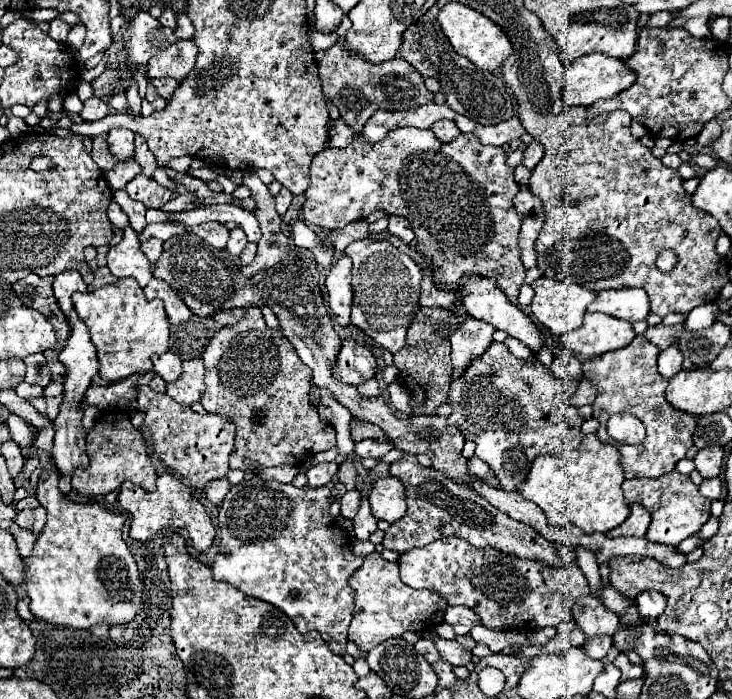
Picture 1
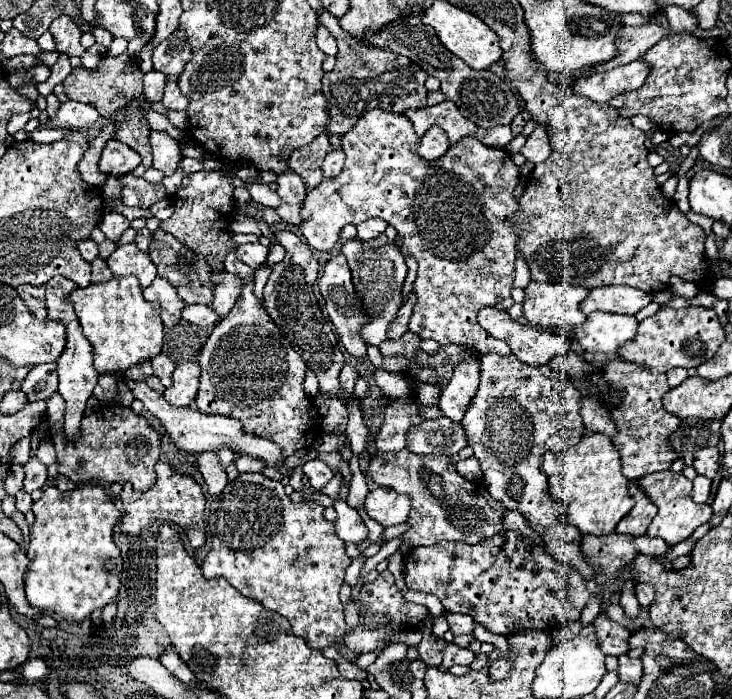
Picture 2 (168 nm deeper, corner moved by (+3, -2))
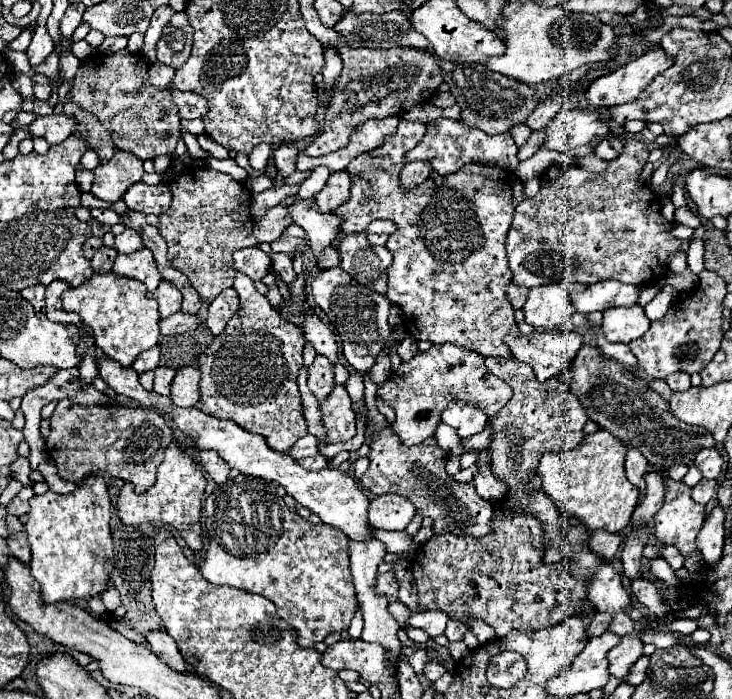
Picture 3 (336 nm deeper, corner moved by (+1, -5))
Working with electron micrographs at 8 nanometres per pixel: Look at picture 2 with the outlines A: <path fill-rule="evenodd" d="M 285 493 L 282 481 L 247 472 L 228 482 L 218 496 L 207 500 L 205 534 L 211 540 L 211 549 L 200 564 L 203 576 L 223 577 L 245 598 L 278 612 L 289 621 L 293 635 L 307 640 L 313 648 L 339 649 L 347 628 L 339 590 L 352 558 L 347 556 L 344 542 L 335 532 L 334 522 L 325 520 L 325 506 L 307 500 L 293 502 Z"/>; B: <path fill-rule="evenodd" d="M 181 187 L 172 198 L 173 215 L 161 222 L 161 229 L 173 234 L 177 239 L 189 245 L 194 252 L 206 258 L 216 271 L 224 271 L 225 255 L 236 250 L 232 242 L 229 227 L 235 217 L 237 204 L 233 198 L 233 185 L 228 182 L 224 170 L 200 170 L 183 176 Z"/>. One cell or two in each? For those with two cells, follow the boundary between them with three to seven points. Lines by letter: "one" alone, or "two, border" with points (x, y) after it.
A: one
B: one

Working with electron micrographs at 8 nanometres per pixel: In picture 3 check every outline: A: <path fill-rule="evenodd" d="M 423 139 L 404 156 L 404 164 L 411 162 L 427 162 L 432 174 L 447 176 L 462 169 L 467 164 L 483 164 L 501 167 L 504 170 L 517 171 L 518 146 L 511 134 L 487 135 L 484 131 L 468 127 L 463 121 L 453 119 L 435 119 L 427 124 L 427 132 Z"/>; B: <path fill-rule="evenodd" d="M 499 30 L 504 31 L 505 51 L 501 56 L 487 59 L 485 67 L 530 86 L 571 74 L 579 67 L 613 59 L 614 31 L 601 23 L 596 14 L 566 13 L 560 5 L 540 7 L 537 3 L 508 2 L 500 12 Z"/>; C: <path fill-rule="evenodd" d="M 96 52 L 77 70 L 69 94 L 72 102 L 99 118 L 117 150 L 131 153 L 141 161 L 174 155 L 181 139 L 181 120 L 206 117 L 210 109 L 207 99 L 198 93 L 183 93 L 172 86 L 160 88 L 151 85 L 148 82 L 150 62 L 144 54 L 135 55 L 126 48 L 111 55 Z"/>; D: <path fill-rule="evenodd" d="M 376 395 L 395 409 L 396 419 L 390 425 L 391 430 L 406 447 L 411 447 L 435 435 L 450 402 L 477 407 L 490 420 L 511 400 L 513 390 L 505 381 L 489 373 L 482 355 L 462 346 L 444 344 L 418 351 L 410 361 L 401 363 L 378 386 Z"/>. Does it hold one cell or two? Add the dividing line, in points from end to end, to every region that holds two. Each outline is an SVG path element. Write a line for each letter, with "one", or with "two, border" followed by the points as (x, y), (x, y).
A: one
B: one
C: two, border (173, 89), (171, 96), (178, 115), (182, 119)
D: one

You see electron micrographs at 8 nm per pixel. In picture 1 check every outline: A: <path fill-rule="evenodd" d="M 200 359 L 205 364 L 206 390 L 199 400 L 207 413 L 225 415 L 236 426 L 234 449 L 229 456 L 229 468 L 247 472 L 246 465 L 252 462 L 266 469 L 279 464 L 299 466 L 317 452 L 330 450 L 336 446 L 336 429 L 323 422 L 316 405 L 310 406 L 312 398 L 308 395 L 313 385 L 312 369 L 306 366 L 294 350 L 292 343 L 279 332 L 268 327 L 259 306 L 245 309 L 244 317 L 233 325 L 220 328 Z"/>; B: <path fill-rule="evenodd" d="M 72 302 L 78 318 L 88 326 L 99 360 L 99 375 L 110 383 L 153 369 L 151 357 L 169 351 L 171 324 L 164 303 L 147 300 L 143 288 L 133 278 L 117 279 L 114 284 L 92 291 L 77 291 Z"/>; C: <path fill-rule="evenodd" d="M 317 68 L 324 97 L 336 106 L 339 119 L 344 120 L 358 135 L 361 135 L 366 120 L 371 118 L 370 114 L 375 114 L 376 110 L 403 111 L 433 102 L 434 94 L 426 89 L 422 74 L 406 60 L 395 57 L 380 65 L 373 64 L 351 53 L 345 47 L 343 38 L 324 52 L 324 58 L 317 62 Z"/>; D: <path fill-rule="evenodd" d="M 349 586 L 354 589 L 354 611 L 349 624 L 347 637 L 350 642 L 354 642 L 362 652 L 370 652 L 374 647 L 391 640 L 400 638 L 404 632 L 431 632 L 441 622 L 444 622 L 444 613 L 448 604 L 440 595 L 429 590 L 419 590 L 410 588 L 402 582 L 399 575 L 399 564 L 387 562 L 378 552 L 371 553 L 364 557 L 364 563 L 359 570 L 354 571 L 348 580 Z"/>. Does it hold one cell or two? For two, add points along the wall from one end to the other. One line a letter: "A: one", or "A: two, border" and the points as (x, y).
A: one
B: one
C: one
D: one

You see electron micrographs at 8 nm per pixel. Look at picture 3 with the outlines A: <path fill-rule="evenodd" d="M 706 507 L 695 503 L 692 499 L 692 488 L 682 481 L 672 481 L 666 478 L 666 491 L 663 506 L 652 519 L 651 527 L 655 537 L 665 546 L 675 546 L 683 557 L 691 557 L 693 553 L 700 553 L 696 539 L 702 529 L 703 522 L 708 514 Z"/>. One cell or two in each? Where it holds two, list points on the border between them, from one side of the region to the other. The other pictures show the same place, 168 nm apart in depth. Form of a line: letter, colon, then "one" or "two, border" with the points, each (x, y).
A: one

